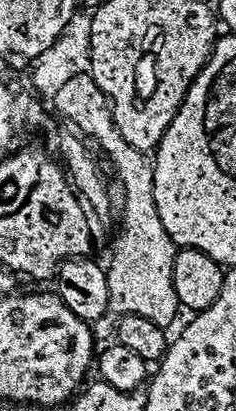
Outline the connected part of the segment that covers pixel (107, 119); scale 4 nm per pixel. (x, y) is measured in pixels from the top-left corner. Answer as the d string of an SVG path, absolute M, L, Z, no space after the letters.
M84 73L67 81L57 92L55 102L57 102L57 111L63 118L70 119L82 131L80 132L82 136L90 135L101 146L100 154L102 156L105 154L109 158L109 163L113 166L114 173L117 174L117 183L121 186L121 195L125 198L121 203L121 215L125 218L125 224L121 227L121 244L118 245L117 252L113 255L113 268L110 266L105 273L109 290L110 312L117 317L125 315L143 317L155 325L168 328L169 322L176 317L177 311L179 312L177 294L173 284L173 266L178 248L167 233L167 229L163 229L163 221L159 221L159 209L153 192L153 163L150 156L146 152L133 148L120 135L113 120L113 108L109 99L101 92L92 75Z

